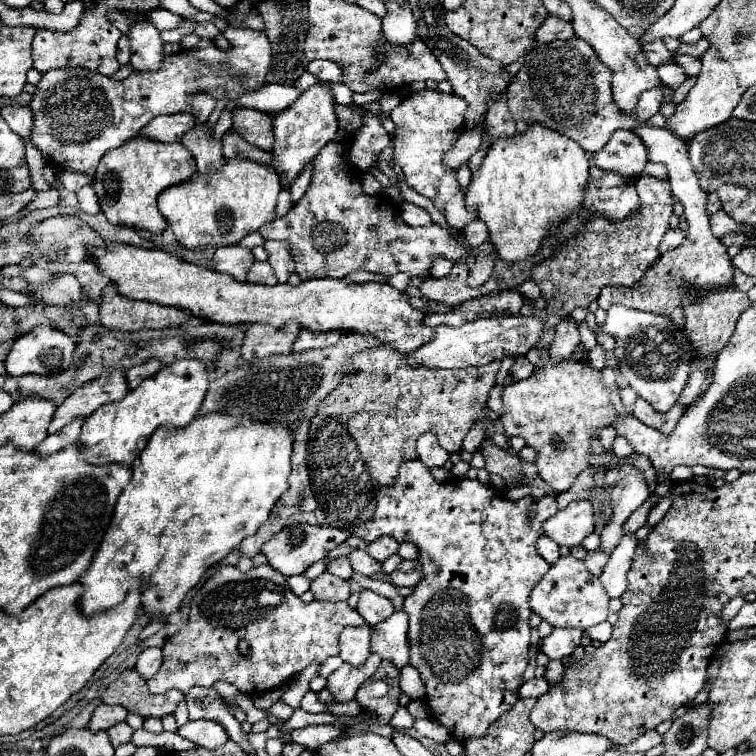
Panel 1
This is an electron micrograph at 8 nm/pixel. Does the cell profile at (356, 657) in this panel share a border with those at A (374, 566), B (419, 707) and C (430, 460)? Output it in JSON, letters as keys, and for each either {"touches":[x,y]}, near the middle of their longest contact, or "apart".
{"A":"apart","B":"apart","C":"apart"}

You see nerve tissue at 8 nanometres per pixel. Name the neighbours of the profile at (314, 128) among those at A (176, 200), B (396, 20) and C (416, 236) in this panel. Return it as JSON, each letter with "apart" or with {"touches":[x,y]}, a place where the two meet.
{"A":{"touches":[280,182]},"B":"apart","C":{"touches":[326,143]}}

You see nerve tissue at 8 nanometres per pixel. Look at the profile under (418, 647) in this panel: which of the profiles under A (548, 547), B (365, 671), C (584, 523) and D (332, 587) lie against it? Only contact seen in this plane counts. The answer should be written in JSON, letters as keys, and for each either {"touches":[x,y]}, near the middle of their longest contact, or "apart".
{"A":{"touches":[539,552]},"B":"apart","C":{"touches":[547,519]},"D":"apart"}

